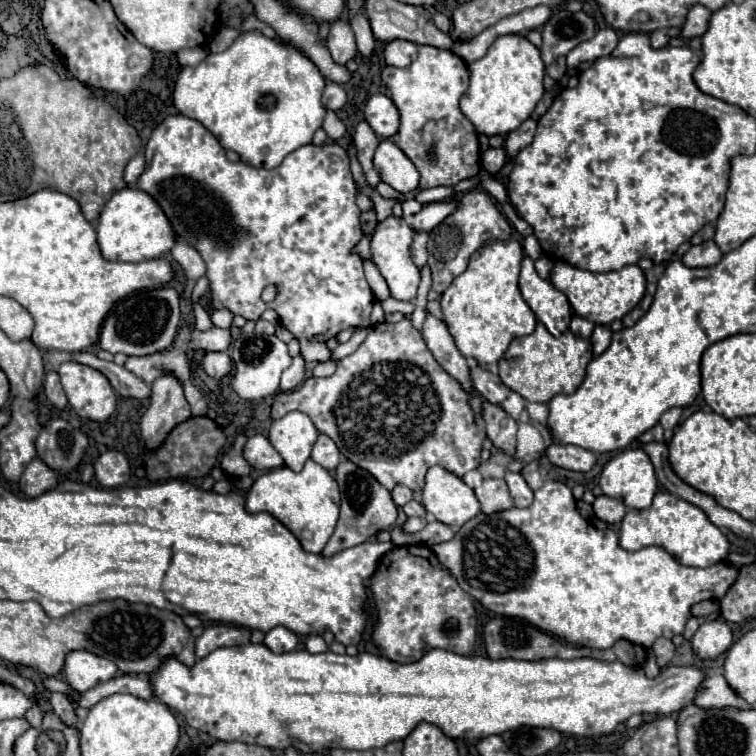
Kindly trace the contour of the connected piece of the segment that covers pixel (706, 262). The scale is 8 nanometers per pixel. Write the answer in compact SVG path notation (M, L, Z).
M704 241L700 245L694 245L684 257L682 263L686 267L714 267L722 259L722 251L714 241Z

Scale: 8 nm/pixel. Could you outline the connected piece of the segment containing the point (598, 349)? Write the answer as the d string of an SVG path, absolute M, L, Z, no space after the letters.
M596 325L596 327L594 327L594 333L592 333L592 337L590 337L594 357L602 355L602 353L608 349L608 345L610 345L610 337L612 337L610 327L606 327L606 325Z

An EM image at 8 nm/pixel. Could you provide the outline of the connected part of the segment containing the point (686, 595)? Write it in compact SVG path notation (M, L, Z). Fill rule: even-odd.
M544 481L544 485L534 491L534 503L526 509L518 509L518 507L512 507L512 509L506 509L506 511L500 511L500 513L492 513L492 515L476 515L474 519L470 519L464 527L460 527L454 535L452 541L446 541L446 543L438 543L432 547L432 551L436 553L436 557L440 559L440 563L444 567L448 567L448 571L456 577L458 585L470 595L474 597L476 601L480 601L486 609L490 609L492 613L496 615L504 615L504 617L520 617L520 619L526 619L530 623L534 623L536 627L542 627L542 631L546 633L552 633L560 639L566 639L568 643L576 643L576 645L584 645L584 647L594 647L594 649L608 649L612 647L618 639L628 639L636 645L644 645L644 647L650 647L658 637L666 637L666 639L672 639L674 635L680 635L684 631L684 625L686 621L690 619L690 609L700 603L700 601L706 601L706 599L722 599L726 595L726 591L730 589L730 585L736 581L738 577L738 569L730 563L716 563L716 565L710 565L706 569L698 569L698 567L688 567L688 565L682 565L678 563L678 559L674 559L666 549L662 547L644 547L644 549L638 549L638 551L624 551L620 549L618 545L618 535L612 531L612 529L596 529L594 525L590 525L586 519L580 517L578 509L576 509L576 499L572 497L572 491L570 487L566 487L564 483L560 481Z

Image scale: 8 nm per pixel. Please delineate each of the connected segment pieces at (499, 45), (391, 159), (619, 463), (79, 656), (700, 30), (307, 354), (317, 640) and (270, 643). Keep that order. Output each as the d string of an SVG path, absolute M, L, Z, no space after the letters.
M502 35L498 37L488 53L472 61L470 87L460 99L462 113L474 123L478 133L484 135L508 135L518 129L534 111L536 103L544 95L544 63L540 51L522 35Z
M390 139L380 141L374 153L374 167L380 173L382 181L394 187L400 193L412 193L418 189L418 171L412 161L402 153L402 149Z
M630 447L616 453L602 469L600 487L604 495L620 499L622 503L626 503L628 509L648 509L658 489L658 481L656 481L654 465L650 463L650 457L646 455L646 451L642 447Z
M72 651L66 657L64 673L66 673L68 685L72 689L84 693L84 691L96 687L98 683L114 679L118 673L118 667L114 667L114 663L110 663L108 659L98 657L94 653Z
M694 5L688 13L686 23L682 25L684 37L702 37L708 31L708 21L712 17L712 11L704 5Z
M300 339L300 355L304 357L304 361L314 363L332 359L332 351L322 341L308 341L308 339Z
M308 635L306 637L306 649L310 653L322 653L322 651L328 649L328 645L324 643L324 639L320 635Z
M274 627L274 629L270 629L266 633L264 643L274 653L288 653L288 651L292 651L298 645L298 637L286 627Z

